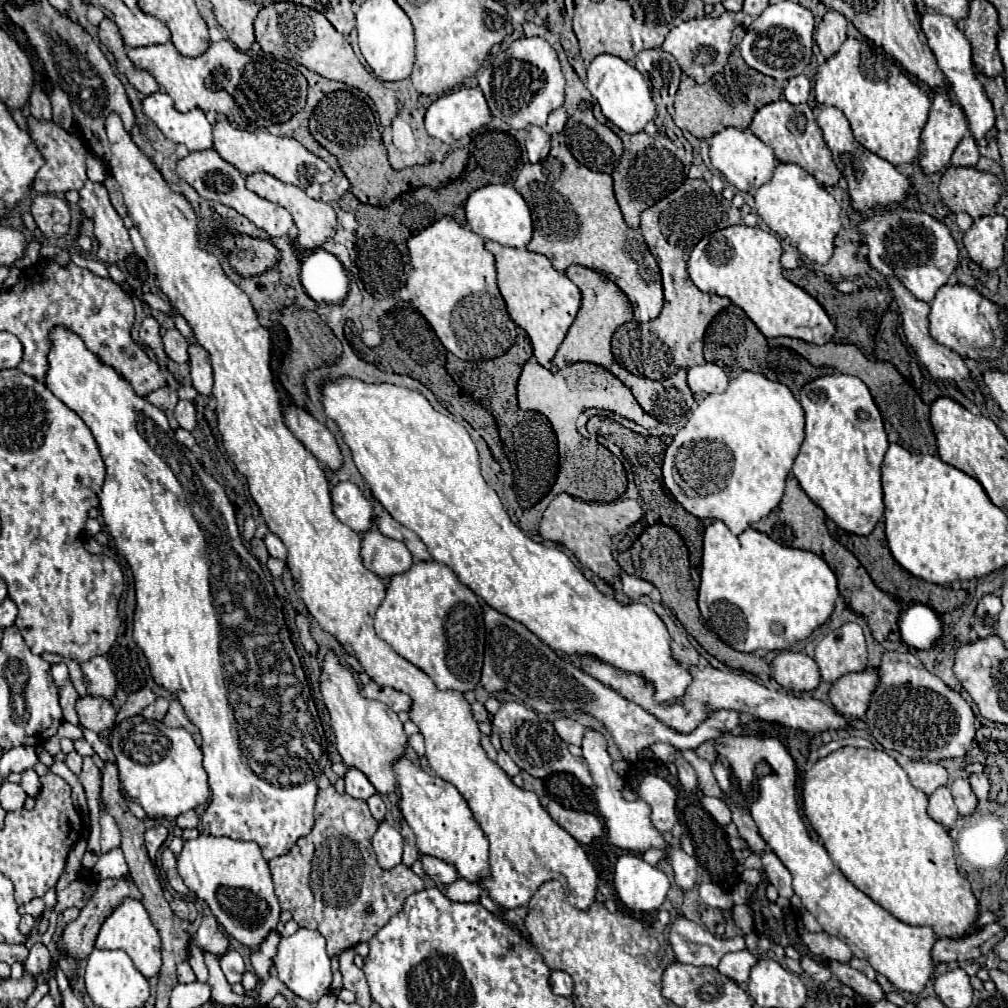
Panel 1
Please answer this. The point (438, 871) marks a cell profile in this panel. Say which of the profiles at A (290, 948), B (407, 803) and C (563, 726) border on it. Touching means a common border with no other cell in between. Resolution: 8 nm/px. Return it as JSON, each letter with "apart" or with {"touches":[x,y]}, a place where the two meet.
{"A":"apart","B":{"touches":[443,861]},"C":"apart"}

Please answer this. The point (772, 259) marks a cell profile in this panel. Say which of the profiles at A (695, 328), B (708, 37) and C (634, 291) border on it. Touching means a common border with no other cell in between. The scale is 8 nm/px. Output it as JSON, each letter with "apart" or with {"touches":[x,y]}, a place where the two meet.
{"A":{"touches":[687,271]},"B":"apart","C":"apart"}

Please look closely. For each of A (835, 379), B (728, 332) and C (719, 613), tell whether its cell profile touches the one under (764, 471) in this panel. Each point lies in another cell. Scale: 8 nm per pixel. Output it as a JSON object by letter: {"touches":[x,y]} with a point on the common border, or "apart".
{"A":{"touches":[803,433]},"B":{"touches":[760,373]},"C":{"touches":[728,527]}}

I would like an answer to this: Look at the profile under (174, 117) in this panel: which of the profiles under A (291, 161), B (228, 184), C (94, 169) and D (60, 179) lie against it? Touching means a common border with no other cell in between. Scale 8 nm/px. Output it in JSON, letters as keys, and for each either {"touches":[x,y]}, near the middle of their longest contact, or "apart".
{"A":{"touches":[212,136]},"B":{"touches":[201,149]},"C":"apart","D":"apart"}

